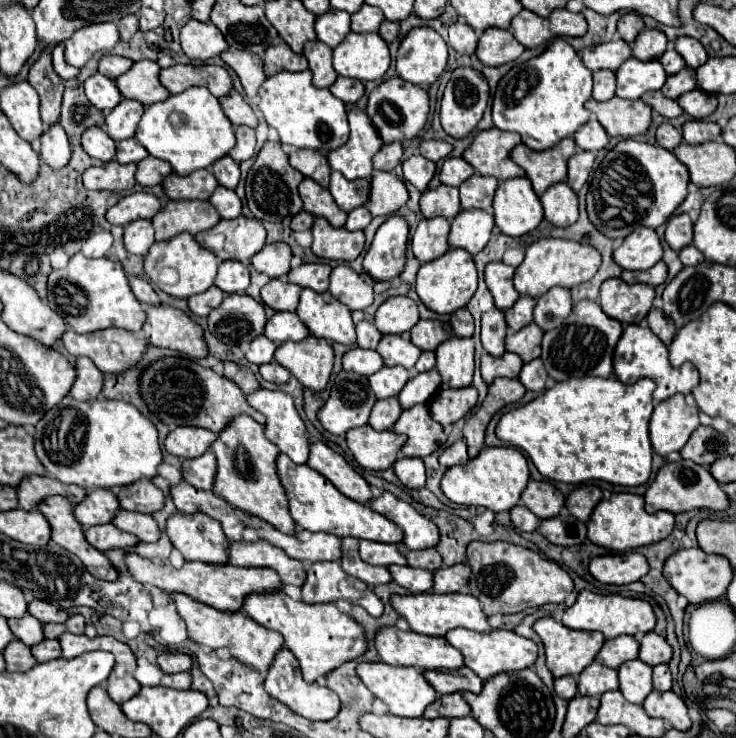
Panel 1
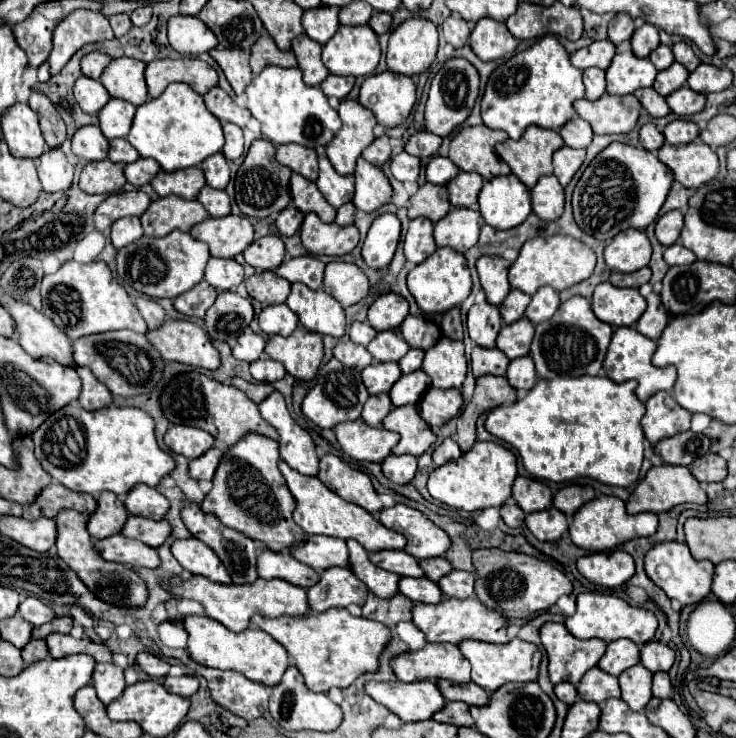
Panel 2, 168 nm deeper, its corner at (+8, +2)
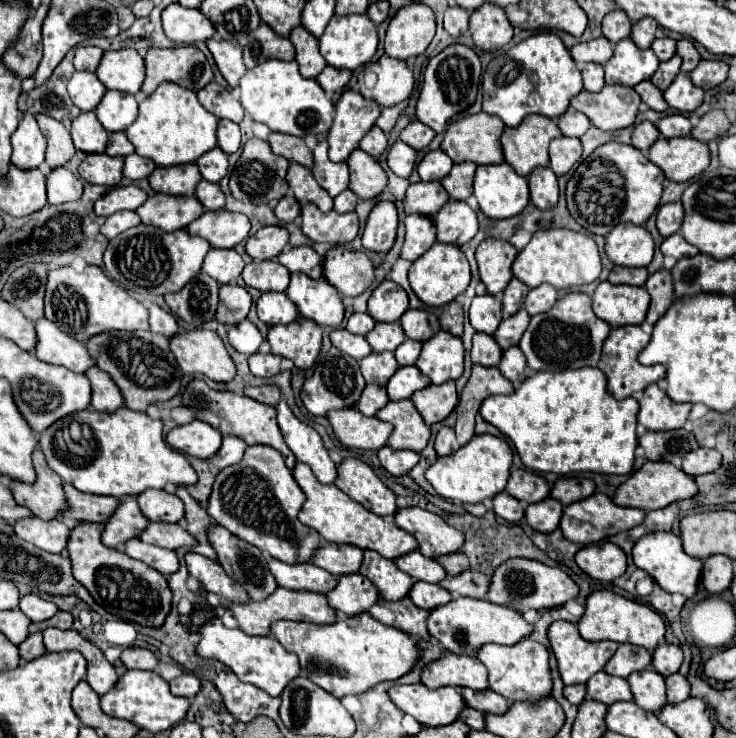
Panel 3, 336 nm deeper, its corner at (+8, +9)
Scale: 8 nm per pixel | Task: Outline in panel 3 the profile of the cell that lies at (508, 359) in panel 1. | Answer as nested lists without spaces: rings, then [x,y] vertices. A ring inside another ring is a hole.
[[[476,332],[472,342],[472,364],[490,368],[490,366],[498,366],[500,358],[502,358],[502,348],[494,340],[494,336]]]

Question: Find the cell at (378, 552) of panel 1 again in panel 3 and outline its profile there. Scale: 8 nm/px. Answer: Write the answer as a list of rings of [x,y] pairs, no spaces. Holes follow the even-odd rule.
[[[418,550],[412,552],[412,554],[404,554],[404,556],[396,558],[394,564],[396,564],[402,572],[410,574],[414,580],[424,580],[424,582],[438,584],[440,580],[446,578],[444,568],[442,568],[436,560],[422,556]]]

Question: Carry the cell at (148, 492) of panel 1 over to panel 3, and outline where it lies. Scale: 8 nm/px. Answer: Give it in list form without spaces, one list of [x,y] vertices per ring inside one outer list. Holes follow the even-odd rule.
[[[146,490],[140,494],[138,504],[142,514],[154,522],[180,522],[184,516],[182,500],[166,490]]]

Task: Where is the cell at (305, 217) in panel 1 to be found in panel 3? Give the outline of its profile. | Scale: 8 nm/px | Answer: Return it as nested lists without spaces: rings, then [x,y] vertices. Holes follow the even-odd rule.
[[[288,194],[278,202],[278,206],[274,208],[274,214],[280,222],[286,222],[286,224],[294,222],[294,218],[300,214],[300,202],[292,194]]]

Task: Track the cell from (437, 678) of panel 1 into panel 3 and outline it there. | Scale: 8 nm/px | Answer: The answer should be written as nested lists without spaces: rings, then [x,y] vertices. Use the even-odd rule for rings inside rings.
[[[460,690],[464,696],[464,702],[480,712],[490,714],[504,714],[508,710],[508,700],[504,700],[500,694],[492,690]]]

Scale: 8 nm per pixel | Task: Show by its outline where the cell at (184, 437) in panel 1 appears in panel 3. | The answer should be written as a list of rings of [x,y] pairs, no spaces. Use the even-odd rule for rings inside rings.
[[[200,420],[172,428],[168,432],[166,440],[174,450],[186,452],[186,454],[190,454],[194,458],[202,458],[202,460],[208,460],[212,454],[216,454],[216,450],[222,444],[220,432]]]

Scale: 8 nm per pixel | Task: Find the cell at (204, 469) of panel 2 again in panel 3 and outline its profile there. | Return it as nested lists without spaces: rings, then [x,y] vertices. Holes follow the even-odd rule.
[[[224,436],[220,450],[210,458],[210,462],[212,462],[212,466],[216,466],[216,468],[222,470],[226,466],[232,466],[232,464],[240,462],[244,450],[246,450],[246,444],[240,438]]]

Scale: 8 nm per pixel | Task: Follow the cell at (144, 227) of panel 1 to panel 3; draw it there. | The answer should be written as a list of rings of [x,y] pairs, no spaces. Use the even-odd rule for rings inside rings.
[[[122,210],[122,212],[116,212],[116,214],[108,216],[100,230],[102,230],[102,234],[104,234],[106,238],[114,238],[114,236],[118,236],[120,232],[124,232],[124,230],[128,230],[128,228],[134,228],[134,226],[138,226],[138,224],[140,224],[140,218],[138,218],[136,212]]]

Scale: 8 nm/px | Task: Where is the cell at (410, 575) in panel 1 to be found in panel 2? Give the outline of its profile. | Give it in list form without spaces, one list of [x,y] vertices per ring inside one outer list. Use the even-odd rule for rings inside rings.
[[[414,577],[400,579],[400,593],[404,593],[414,603],[440,603],[444,597],[442,591],[438,589],[438,585],[426,577],[422,577],[422,579],[414,579]]]

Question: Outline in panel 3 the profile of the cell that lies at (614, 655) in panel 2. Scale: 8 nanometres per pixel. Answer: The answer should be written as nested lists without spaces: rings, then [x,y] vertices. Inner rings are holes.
[[[618,646],[616,654],[612,656],[612,660],[608,660],[604,670],[612,676],[628,678],[632,672],[648,668],[650,662],[652,654],[648,650],[640,650],[640,646]]]

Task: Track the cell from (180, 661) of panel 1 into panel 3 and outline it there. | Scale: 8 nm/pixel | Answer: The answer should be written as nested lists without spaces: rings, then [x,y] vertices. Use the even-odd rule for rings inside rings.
[[[138,646],[126,648],[120,660],[126,664],[126,668],[136,668],[136,670],[154,670],[158,666],[158,658],[154,656],[154,652]]]

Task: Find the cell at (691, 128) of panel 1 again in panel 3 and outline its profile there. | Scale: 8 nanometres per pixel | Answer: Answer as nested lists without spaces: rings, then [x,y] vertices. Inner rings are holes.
[[[668,114],[660,120],[658,130],[664,138],[674,138],[674,136],[690,136],[692,124],[688,120],[688,116],[684,114]]]

